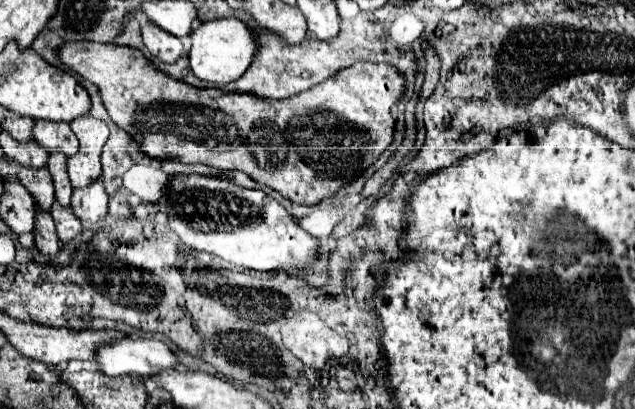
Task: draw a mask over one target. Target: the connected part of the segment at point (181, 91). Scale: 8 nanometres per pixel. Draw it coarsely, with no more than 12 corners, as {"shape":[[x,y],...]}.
{"shape":[[136,48],[58,58],[150,158],[318,204],[390,146],[404,90],[356,62],[284,100],[194,88]]}

